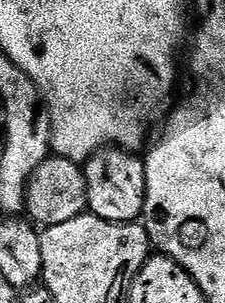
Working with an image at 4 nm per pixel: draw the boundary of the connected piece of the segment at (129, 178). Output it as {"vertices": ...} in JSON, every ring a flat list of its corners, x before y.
{"vertices":[[124,147,98,149,84,166,87,179,88,212,111,223,136,222,145,211,147,171,145,157]]}

